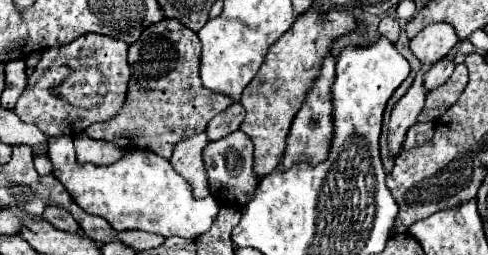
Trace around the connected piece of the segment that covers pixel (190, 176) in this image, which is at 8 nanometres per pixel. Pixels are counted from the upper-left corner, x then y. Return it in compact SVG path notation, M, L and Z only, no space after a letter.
M197 133L175 145L171 165L191 185L195 199L209 197L207 171L203 165L203 149L209 143L207 133Z

